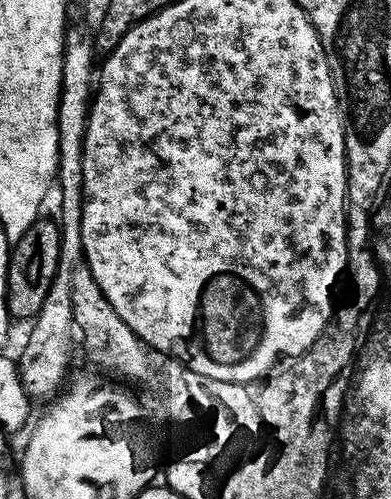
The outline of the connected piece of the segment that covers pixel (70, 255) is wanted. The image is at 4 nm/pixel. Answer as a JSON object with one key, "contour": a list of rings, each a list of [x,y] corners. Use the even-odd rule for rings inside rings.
{"contour":[[[60,252],[58,268],[46,294],[44,307],[33,319],[24,350],[18,356],[19,373],[25,392],[31,397],[52,393],[55,395],[65,381],[68,372],[66,364],[72,348],[72,280],[83,260],[82,252]]]}

